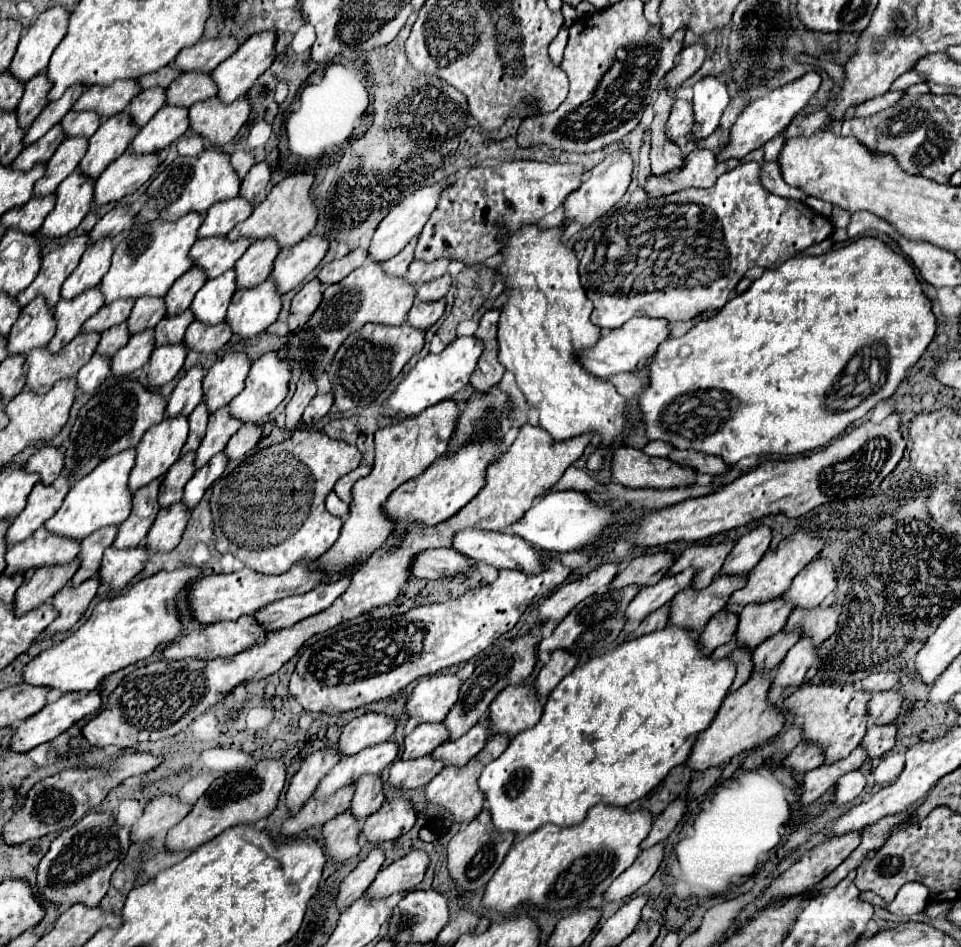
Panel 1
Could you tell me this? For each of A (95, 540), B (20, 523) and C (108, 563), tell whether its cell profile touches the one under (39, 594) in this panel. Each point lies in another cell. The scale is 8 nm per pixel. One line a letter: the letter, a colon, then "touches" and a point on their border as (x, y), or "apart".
A: touches (77, 569)
B: apart
C: apart

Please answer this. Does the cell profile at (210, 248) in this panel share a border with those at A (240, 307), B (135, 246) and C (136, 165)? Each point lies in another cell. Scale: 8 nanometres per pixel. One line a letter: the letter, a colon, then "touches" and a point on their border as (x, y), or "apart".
A: apart
B: touches (189, 251)
C: apart

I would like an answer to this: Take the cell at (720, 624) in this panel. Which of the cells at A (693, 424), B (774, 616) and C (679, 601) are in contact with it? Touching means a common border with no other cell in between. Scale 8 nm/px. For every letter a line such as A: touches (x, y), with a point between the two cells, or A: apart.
A: apart
B: touches (737, 625)
C: touches (709, 620)

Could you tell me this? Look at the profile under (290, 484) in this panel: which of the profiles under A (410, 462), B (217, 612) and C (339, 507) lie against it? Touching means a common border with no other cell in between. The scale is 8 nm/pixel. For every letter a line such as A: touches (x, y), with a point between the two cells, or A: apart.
A: touches (333, 543)
B: touches (276, 574)
C: touches (328, 510)

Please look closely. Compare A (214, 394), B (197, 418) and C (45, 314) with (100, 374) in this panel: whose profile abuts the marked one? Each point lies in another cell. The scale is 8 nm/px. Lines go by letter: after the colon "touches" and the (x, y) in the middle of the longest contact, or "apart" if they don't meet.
A: apart
B: apart
C: apart

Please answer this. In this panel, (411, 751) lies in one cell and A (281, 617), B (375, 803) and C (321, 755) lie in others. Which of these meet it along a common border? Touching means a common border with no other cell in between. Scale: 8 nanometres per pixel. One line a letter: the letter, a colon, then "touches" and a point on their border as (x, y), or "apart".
A: apart
B: apart
C: apart

